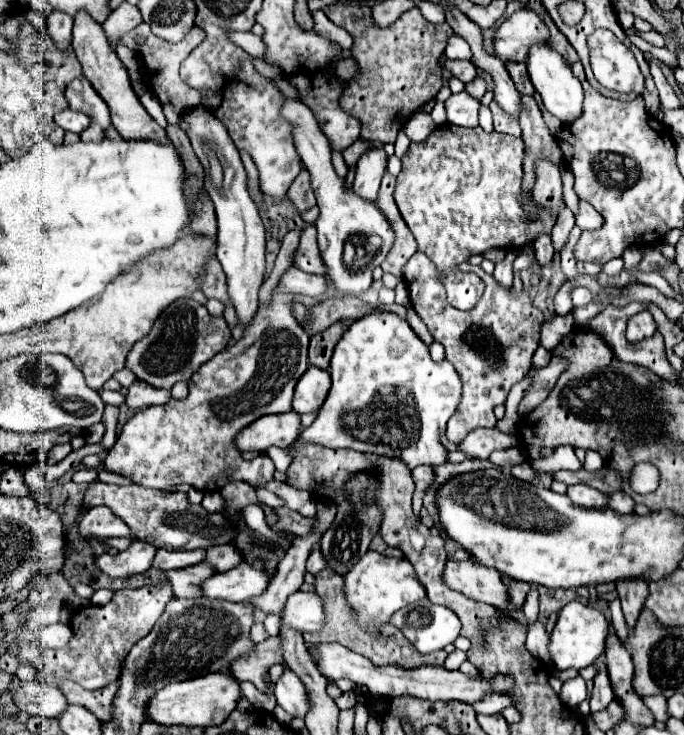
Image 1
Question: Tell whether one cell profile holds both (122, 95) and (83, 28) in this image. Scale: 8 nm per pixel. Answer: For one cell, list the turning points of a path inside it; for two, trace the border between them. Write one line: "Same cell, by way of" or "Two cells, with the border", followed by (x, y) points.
Same cell, by way of (101, 58)

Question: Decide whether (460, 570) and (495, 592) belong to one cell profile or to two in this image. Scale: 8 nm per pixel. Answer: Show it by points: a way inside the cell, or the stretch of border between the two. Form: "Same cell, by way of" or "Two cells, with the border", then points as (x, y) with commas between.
Same cell, by way of (488, 582)

